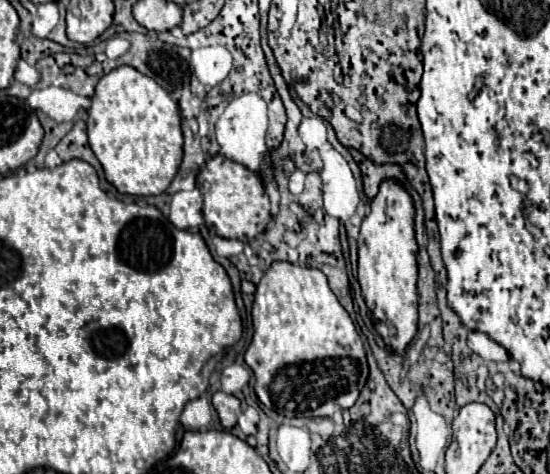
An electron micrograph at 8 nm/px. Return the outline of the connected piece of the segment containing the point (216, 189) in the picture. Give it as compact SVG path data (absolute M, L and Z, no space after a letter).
M214 155L206 161L196 181L200 181L198 187L204 195L204 221L216 231L216 235L226 239L240 239L242 243L246 243L248 239L260 235L272 219L266 187L260 175L250 171L248 167L238 165L224 155Z

